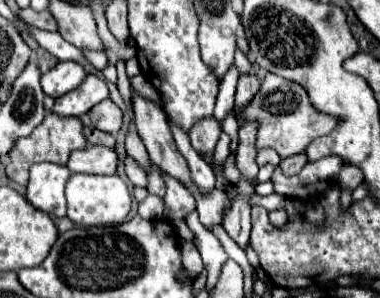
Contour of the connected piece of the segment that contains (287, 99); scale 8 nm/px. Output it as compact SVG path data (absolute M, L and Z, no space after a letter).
M267 74L265 80L261 82L259 94L255 94L255 98L243 110L233 110L233 114L239 126L247 122L259 124L257 140L255 140L257 150L273 148L281 158L289 158L297 152L303 152L309 146L309 142L329 134L329 130L333 130L335 126L333 118L325 114L317 114L317 110L309 106L307 94L305 90L301 90L301 86L289 80L283 80L281 76L273 76L273 74Z

